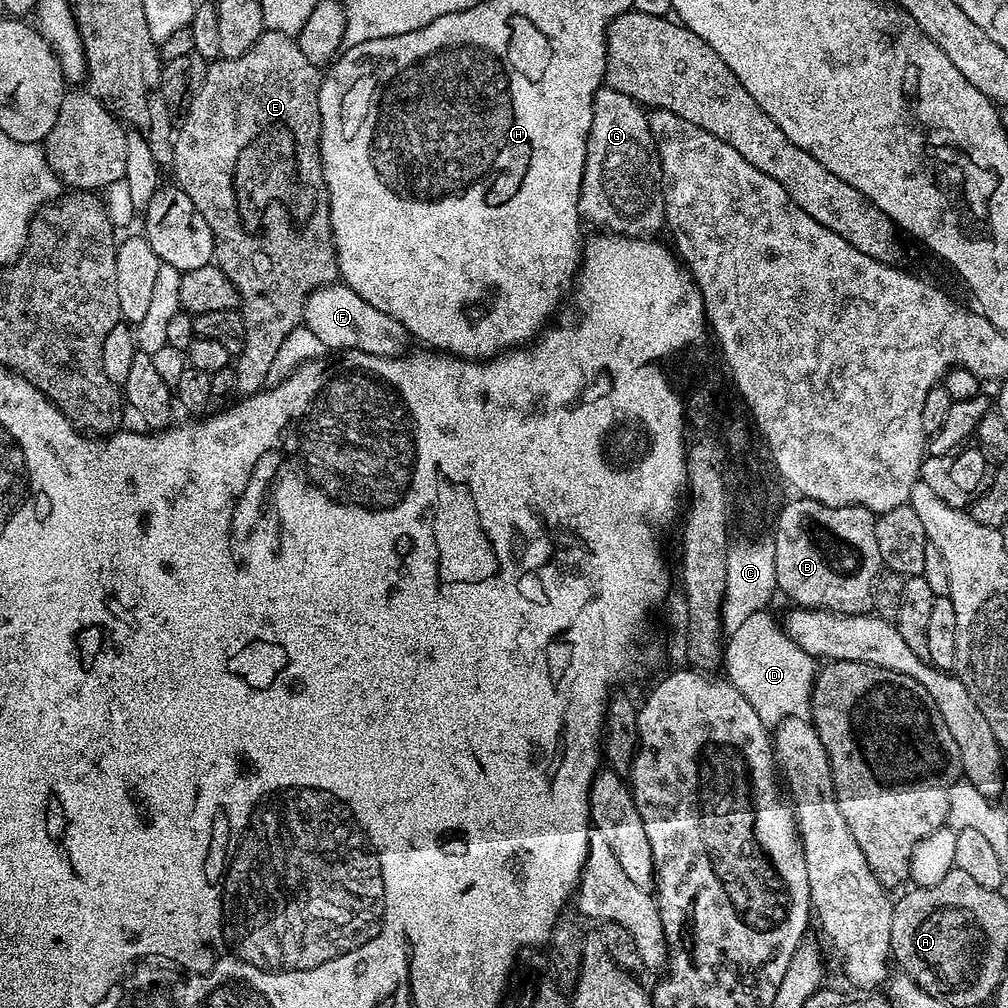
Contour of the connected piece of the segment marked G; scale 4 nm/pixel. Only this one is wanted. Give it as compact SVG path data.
M601 86L592 98L592 121L589 124L587 152L584 158L584 177L580 186L580 215L587 223L589 220L596 227L593 229L603 230L605 233L614 236L631 236L633 238L651 237L653 234L656 234L659 228L663 229L666 224L664 218L664 182L660 179L660 160L656 156L656 147L650 134L647 115L641 108L641 105L637 104L635 100L607 86Z

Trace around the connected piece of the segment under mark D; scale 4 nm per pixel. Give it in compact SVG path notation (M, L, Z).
M767 611L750 614L746 622L738 626L738 630L730 633L722 648L722 668L723 671L728 671L725 672L726 679L740 691L746 702L750 702L750 706L754 706L754 714L758 714L762 723L765 726L775 726L789 717L804 718L809 715L812 706L812 684L816 680L818 664L810 654L806 654L806 650L802 650L802 646L790 639L778 623L777 617L775 620L768 615Z

